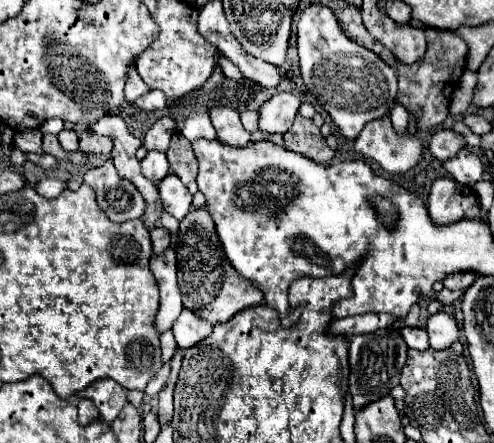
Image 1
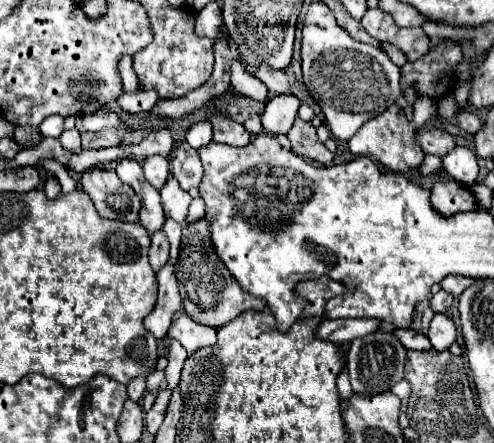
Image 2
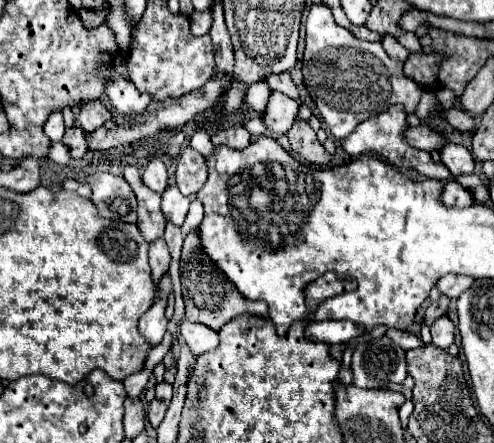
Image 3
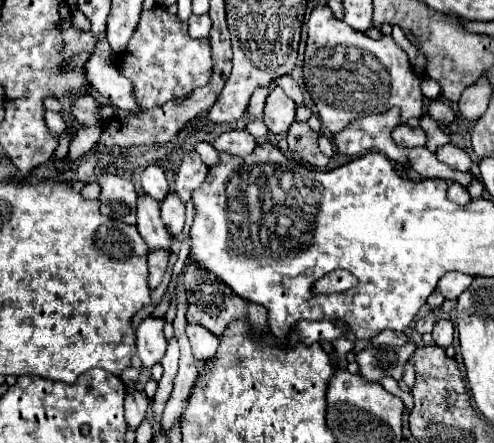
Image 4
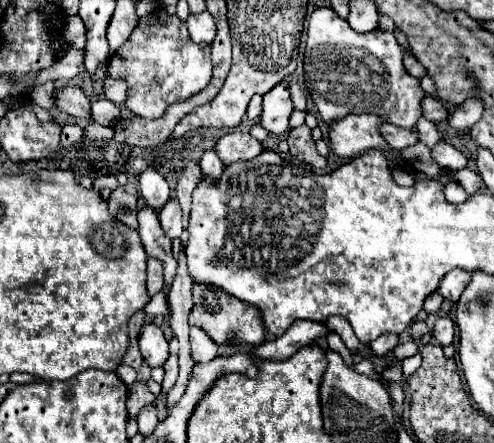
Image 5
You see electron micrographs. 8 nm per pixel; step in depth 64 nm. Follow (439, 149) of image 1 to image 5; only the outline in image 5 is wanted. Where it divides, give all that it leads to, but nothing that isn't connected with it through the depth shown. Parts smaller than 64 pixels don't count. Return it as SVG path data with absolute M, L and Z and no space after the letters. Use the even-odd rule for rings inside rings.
M384 122L380 126L380 132L382 132L384 140L388 142L388 146L396 148L396 150L404 150L404 148L408 148L408 146L418 142L418 134L414 130L406 130L406 128L388 124L388 122Z

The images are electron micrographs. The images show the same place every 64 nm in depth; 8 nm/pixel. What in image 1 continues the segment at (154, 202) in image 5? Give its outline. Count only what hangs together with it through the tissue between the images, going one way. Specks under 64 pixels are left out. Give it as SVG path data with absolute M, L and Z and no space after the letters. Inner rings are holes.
M148 152L146 158L142 160L142 172L148 180L152 180L154 184L160 184L160 180L164 180L164 176L168 176L168 160L166 154L162 152Z

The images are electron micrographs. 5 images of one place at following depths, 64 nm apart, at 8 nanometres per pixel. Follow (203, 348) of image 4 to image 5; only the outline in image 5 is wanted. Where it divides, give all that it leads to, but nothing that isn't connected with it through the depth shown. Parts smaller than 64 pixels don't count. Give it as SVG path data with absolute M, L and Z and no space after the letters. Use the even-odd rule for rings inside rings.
M190 328L190 346L192 346L192 360L196 364L210 362L218 356L218 346L200 332L200 328Z

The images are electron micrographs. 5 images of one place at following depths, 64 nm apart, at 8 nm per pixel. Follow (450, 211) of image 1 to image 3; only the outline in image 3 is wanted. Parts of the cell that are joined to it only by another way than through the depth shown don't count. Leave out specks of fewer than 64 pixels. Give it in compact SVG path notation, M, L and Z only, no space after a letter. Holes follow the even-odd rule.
M456 180L446 182L442 196L444 196L446 204L450 204L450 206L470 206L470 204L474 202L474 198L472 198L470 190L462 188Z

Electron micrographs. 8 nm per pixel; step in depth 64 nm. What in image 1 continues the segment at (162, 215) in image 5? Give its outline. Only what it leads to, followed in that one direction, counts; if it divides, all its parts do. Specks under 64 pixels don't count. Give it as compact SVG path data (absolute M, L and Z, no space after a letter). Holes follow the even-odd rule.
M168 174L158 184L158 190L160 190L164 210L180 222L190 212L190 204L192 204L192 194L188 192L188 188L180 182L178 176Z

